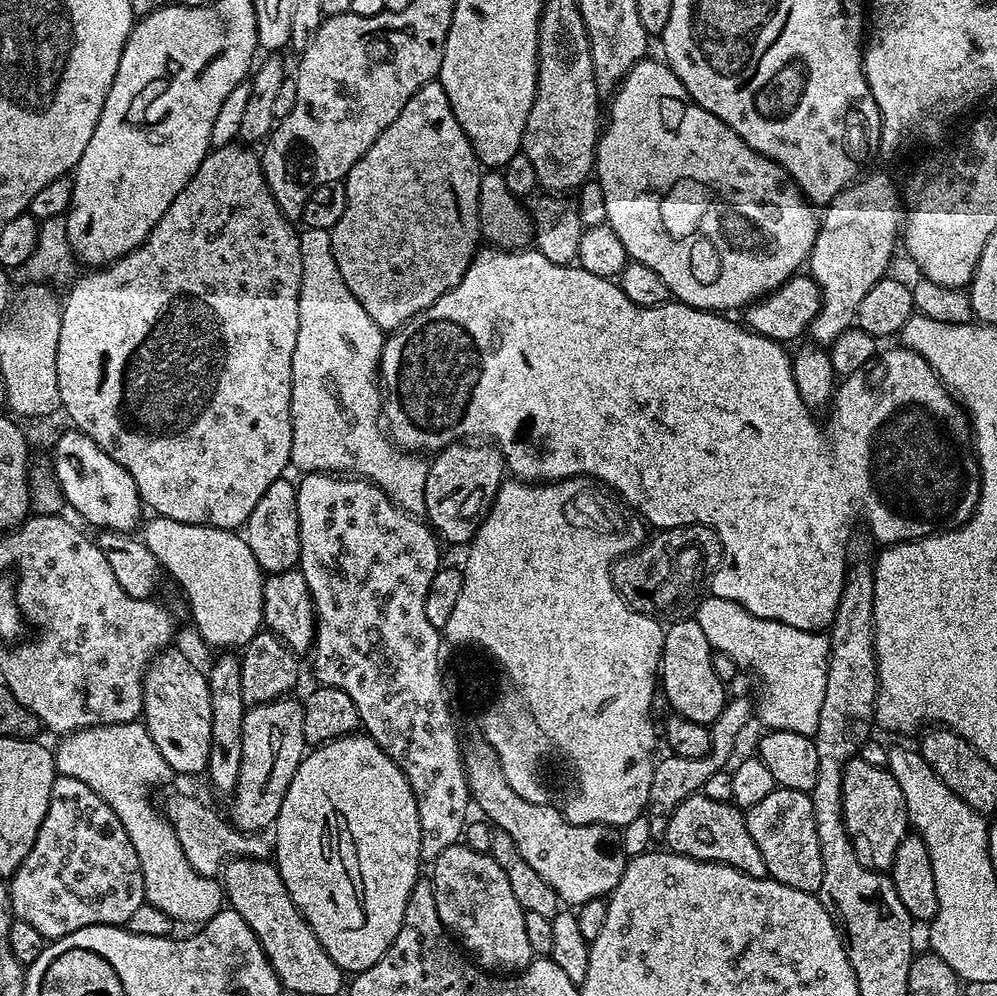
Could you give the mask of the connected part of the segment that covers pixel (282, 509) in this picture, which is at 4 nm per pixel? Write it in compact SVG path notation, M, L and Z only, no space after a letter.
M288 478L270 482L266 494L258 498L258 506L250 510L250 518L244 524L242 535L254 553L254 558L258 558L258 566L266 574L293 571L300 562L296 484L288 481Z

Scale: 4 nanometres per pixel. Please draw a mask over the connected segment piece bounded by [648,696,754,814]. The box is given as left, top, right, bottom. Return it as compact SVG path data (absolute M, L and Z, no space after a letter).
M744 696L738 697L737 700L729 699L725 703L722 714L710 725L712 745L705 756L702 758L682 758L668 754L665 755L665 760L664 757L657 759L654 778L650 782L648 808L651 811L670 814L674 810L678 810L678 806L682 802L686 802L686 798L697 795L703 789L706 778L710 778L710 774L721 771L727 765L724 763L731 758L740 731L747 726L748 719L753 719L753 716L754 704L751 699L748 701Z

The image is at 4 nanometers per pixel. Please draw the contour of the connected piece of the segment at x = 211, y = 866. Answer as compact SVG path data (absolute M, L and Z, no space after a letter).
M192 796L170 797L166 815L174 834L178 834L178 842L182 842L186 862L190 862L190 866L194 866L194 870L203 876L215 877L229 858L264 858L269 855L270 844L263 840L263 835L237 830L227 819L222 820Z

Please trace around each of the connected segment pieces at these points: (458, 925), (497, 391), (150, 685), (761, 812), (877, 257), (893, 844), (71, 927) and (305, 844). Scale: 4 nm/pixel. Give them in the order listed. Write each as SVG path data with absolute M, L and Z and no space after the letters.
M457 842L442 849L431 863L430 879L438 916L475 963L496 974L514 974L528 968L534 954L527 941L525 911L492 855Z
M484 246L472 257L458 286L442 294L438 302L407 320L385 339L378 369L382 381L382 420L392 443L401 450L435 454L450 443L468 442L476 438L472 436L489 436L492 439L489 441L504 456L507 471L517 480L555 482L585 475L601 485L609 484L604 486L629 509L637 508L641 512L639 515L645 521L648 519L656 530L682 528L685 524L702 524L711 531L713 528L724 551L724 564L718 565L712 576L711 595L742 605L751 616L777 620L803 632L828 630L842 598L844 580L848 577L851 528L860 519L864 519L873 538L887 546L961 528L976 512L980 501L980 465L970 447L970 420L957 397L945 388L926 358L909 348L895 346L871 365L872 376L864 376L863 371L858 371L839 381L830 401L832 417L828 420L827 436L812 417L815 415L804 405L792 373L793 357L784 353L785 345L728 319L732 318L679 302L639 308L626 298L615 279L599 277L579 266L555 264L535 250Z
M161 650L153 656L144 671L144 711L142 723L147 728L154 746L162 750L162 758L173 773L185 772L192 776L208 767L212 747L210 734L210 690L208 678L184 652Z
M777 786L762 802L747 809L744 821L766 862L771 879L794 890L819 893L822 886L822 850L818 846L818 826L814 822L814 806L807 792Z
M880 172L863 176L832 197L823 209L820 232L816 236L812 253L808 256L807 271L820 288L820 312L811 322L810 336L812 332L816 339L813 341L820 346L831 346L838 334L853 327L858 306L862 306L862 298L870 294L870 286L885 279L887 272L884 271L892 260L892 251L898 248L898 231L902 226L902 200L898 188L892 185L890 177L883 176Z
M859 758L849 760L848 765L844 767L842 778L842 806L844 824L848 827L848 837L852 839L852 845L860 861L867 868L873 868L875 872L887 873L894 862L894 854L898 846L910 830L906 799L903 798L902 790L898 788L887 767L872 766Z
M57 775L50 790L50 806L46 818L42 818L38 838L34 838L30 854L26 854L22 866L18 866L7 886L11 915L22 922L30 922L30 926L34 926L34 930L48 942L90 925L127 925L134 911L146 903L138 853L130 838L126 838L118 814L114 814L114 810L86 786L86 782L62 775Z
M366 734L340 736L337 740L327 741L313 747L301 760L290 786L286 790L286 798L282 798L282 810L274 825L274 863L280 871L282 882L294 902L294 906L305 918L321 943L326 954L340 967L344 974L364 972L374 966L390 950L394 938L398 938L398 930L402 930L402 914L406 914L406 906L410 898L410 890L414 890L416 881L421 879L420 860L420 819L414 792L410 790L410 782L406 774L386 753Z

